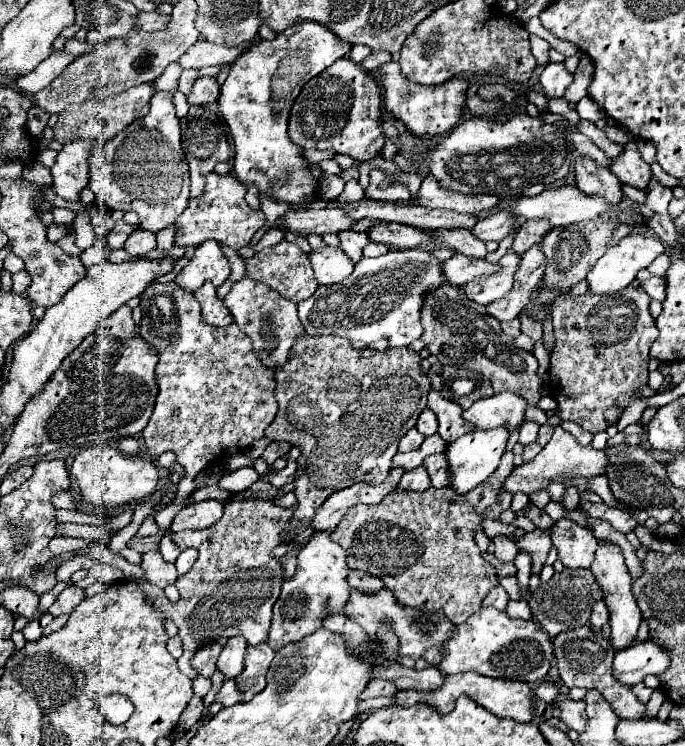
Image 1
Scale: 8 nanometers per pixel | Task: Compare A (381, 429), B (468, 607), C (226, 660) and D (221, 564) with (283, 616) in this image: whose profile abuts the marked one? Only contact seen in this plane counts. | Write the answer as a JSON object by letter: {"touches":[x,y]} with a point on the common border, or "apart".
{"A":{"touches":[309,538]},"B":{"touches":[340,546]},"C":"apart","D":{"touches":[272,611]}}

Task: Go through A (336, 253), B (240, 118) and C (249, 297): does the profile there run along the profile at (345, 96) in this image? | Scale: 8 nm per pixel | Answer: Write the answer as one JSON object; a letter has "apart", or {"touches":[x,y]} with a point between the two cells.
{"A":"apart","B":{"touches":[298,94]},"C":"apart"}

